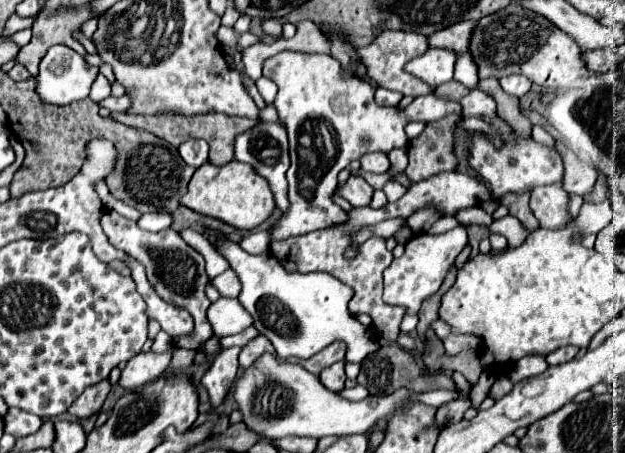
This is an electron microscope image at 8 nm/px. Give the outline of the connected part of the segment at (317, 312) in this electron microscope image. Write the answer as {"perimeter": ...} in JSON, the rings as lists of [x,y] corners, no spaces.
{"perimeter":[[[221,237],[217,249],[241,279],[239,303],[251,313],[253,327],[273,343],[277,357],[285,359],[295,355],[309,359],[333,341],[343,341],[347,345],[347,361],[359,363],[379,349],[371,329],[351,317],[347,305],[353,297],[353,289],[339,279],[327,273],[287,273],[271,253],[249,255],[237,243]]]}

